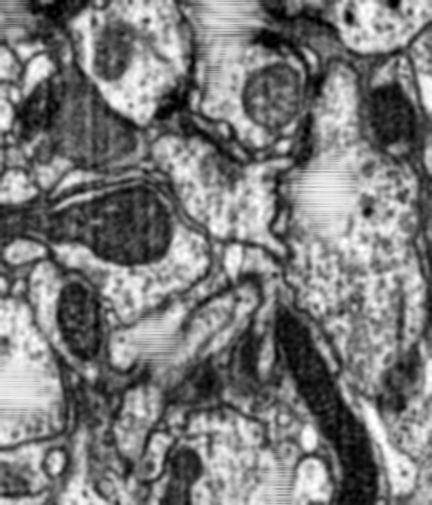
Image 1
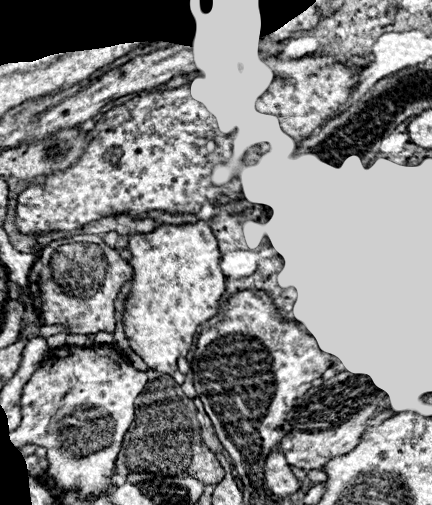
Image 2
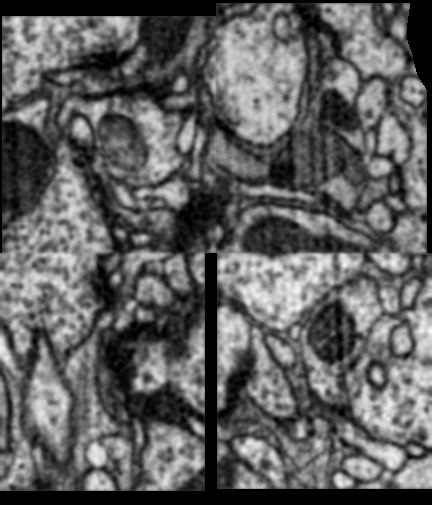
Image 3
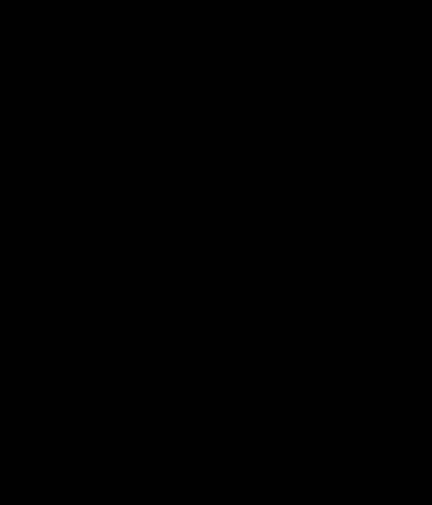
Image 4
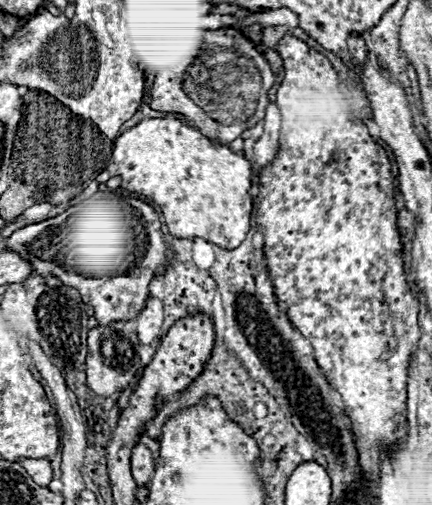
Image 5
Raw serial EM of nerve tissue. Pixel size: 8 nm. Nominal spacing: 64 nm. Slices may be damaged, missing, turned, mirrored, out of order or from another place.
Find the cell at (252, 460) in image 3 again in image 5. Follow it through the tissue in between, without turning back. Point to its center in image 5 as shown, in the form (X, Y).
(142, 463)

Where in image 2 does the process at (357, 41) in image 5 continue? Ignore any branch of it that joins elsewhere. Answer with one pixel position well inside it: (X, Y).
(61, 150)

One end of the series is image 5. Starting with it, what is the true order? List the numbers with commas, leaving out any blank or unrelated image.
5, 2, 1, 3

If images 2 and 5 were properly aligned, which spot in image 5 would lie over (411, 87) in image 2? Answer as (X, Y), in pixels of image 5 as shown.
(355, 472)

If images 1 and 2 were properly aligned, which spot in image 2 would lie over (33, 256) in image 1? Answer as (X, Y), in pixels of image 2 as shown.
(282, 469)

